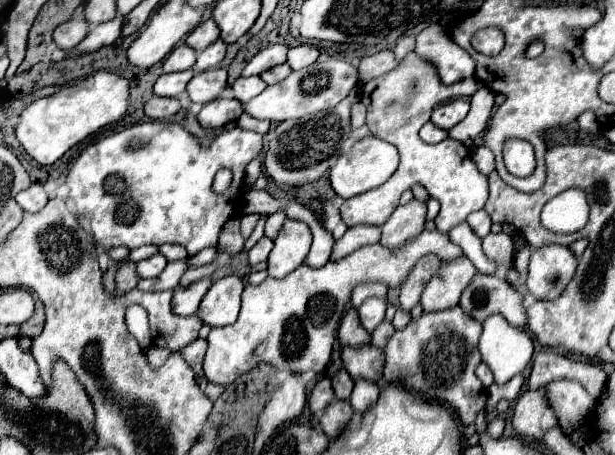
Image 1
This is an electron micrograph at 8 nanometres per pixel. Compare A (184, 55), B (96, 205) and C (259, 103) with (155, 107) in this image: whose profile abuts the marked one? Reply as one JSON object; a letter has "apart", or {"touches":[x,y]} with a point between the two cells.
{"A":"apart","B":{"touches":[157,120]},"C":"apart"}

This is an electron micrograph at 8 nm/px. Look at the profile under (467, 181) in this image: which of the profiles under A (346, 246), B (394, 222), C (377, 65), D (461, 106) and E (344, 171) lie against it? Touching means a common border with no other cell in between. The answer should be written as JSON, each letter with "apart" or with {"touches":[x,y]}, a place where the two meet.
{"A":{"touches":[364,223]},"B":{"touches":[389,216]},"C":{"touches":[381,74]},"D":{"touches":[443,103]},"E":{"touches":[389,176]}}

